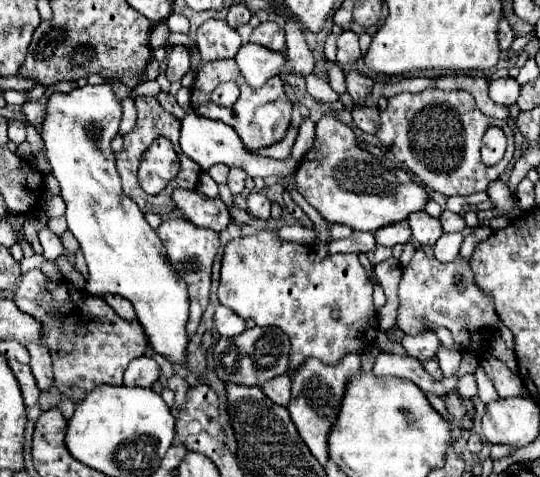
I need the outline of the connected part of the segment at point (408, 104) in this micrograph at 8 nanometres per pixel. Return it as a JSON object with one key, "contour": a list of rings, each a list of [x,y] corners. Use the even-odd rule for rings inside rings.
{"contour":[[[423,90],[419,94],[409,94],[409,92],[401,92],[393,98],[389,98],[389,108],[381,112],[381,128],[377,132],[377,138],[383,142],[383,146],[387,150],[393,152],[393,156],[427,188],[441,192],[443,196],[471,196],[475,192],[485,192],[489,182],[497,180],[509,160],[513,158],[513,132],[507,126],[507,120],[497,120],[497,118],[489,118],[485,116],[477,106],[473,96],[467,90],[451,90],[451,92],[443,92],[443,90]],[[489,126],[501,126],[505,128],[505,136],[507,136],[507,152],[503,156],[503,160],[497,166],[485,166],[481,162],[481,154],[479,154],[479,146],[481,146],[481,136]]]}

